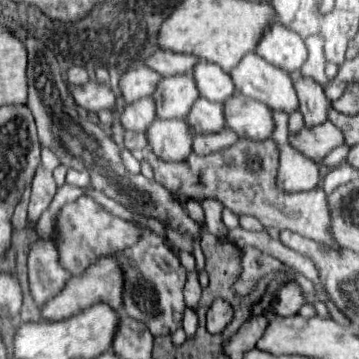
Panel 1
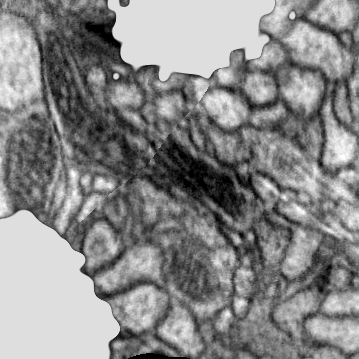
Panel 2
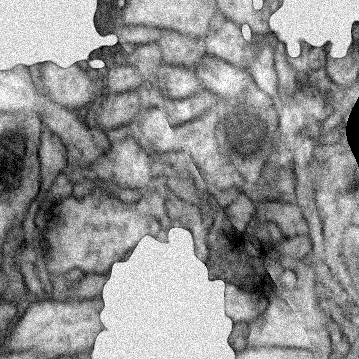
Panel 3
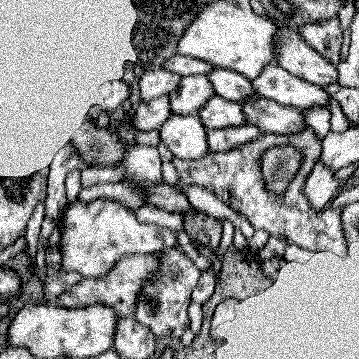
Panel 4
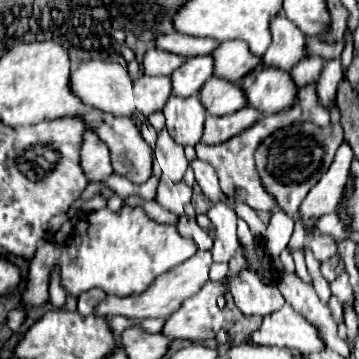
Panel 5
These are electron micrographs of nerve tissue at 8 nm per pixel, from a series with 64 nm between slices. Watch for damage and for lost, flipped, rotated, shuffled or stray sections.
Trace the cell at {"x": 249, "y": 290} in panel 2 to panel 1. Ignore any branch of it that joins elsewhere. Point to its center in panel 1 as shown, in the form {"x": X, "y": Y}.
{"x": 192, "y": 295}

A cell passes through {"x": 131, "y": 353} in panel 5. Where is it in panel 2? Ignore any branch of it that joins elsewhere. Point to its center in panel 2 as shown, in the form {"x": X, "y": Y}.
{"x": 179, "y": 329}

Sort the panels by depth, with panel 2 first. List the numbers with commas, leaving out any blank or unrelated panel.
2, 1, 4, 3, 5

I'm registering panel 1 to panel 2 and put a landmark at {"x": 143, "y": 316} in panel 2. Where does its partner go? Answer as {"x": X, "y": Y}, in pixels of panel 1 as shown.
{"x": 100, "y": 338}

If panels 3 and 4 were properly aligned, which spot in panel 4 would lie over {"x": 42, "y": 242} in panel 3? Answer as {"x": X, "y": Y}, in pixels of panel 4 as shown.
{"x": 45, "y": 246}

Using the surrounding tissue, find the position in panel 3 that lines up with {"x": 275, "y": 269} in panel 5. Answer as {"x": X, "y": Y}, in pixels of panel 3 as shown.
{"x": 255, "y": 273}

